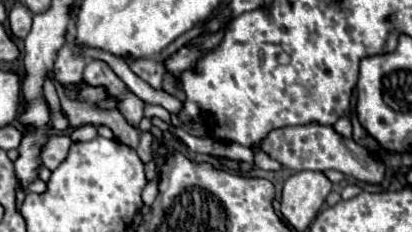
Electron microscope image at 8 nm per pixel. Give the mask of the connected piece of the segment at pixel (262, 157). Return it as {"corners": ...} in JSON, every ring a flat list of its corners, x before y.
{"corners":[[251,148,253,150,253,162,257,164,257,166,261,166,263,170,279,170,279,168,283,168,279,162,275,162,275,160,271,160,265,152,261,152,259,148]]}

